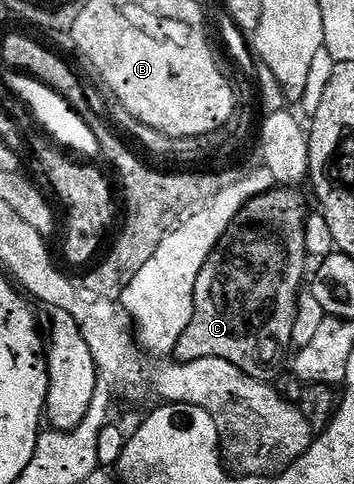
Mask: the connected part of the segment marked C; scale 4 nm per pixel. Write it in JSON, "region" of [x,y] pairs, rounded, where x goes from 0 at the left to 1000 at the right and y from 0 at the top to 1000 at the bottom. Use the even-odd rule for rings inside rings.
{"region":[[[782,388],[703,407],[692,415],[684,438],[627,488],[627,496],[610,506],[559,570],[559,587],[548,595],[554,643],[525,686],[514,686],[503,702],[492,725],[494,746],[534,748],[585,740],[650,744],[661,760],[684,760],[684,769],[706,777],[757,785],[771,779],[782,762],[777,756],[802,738],[816,738],[828,721],[825,688],[836,632],[853,605],[847,589],[856,583],[862,589],[876,548],[864,512],[864,455],[876,428],[859,419],[847,397],[836,388]]]}

